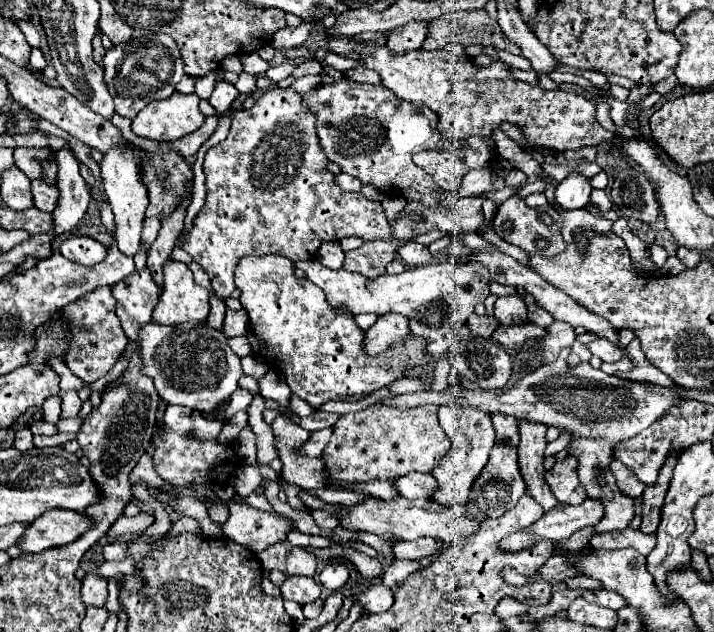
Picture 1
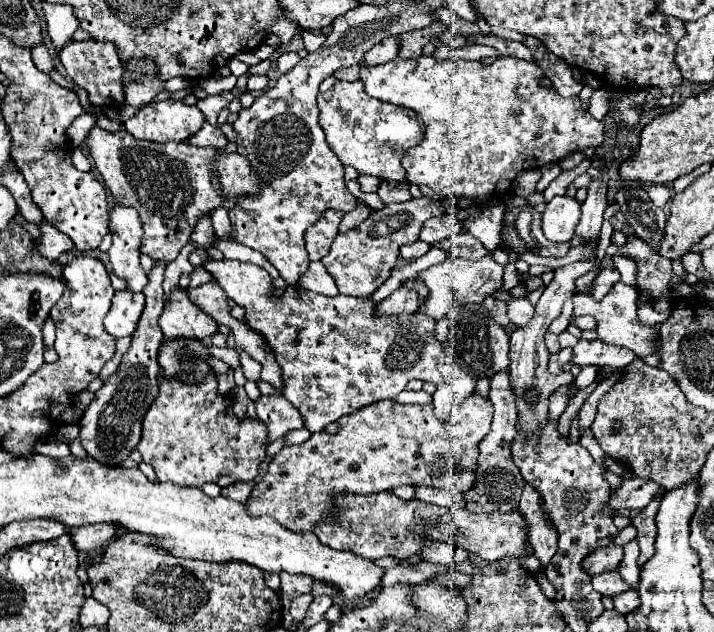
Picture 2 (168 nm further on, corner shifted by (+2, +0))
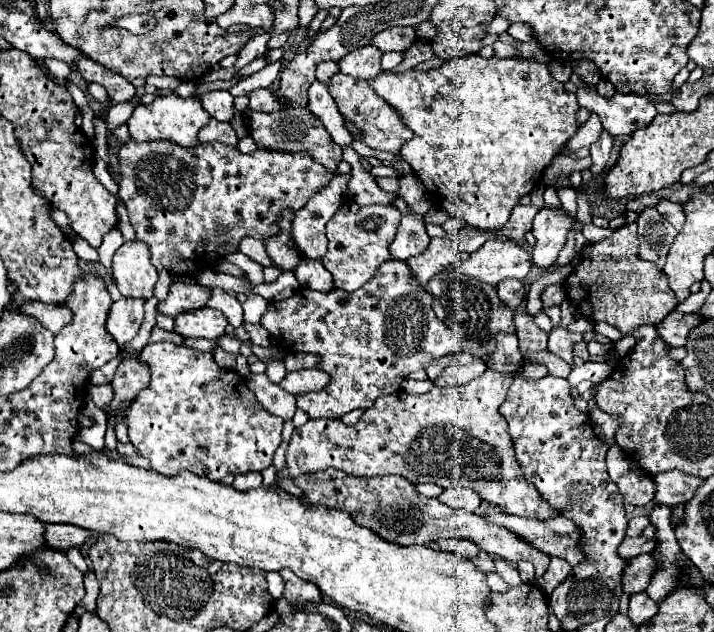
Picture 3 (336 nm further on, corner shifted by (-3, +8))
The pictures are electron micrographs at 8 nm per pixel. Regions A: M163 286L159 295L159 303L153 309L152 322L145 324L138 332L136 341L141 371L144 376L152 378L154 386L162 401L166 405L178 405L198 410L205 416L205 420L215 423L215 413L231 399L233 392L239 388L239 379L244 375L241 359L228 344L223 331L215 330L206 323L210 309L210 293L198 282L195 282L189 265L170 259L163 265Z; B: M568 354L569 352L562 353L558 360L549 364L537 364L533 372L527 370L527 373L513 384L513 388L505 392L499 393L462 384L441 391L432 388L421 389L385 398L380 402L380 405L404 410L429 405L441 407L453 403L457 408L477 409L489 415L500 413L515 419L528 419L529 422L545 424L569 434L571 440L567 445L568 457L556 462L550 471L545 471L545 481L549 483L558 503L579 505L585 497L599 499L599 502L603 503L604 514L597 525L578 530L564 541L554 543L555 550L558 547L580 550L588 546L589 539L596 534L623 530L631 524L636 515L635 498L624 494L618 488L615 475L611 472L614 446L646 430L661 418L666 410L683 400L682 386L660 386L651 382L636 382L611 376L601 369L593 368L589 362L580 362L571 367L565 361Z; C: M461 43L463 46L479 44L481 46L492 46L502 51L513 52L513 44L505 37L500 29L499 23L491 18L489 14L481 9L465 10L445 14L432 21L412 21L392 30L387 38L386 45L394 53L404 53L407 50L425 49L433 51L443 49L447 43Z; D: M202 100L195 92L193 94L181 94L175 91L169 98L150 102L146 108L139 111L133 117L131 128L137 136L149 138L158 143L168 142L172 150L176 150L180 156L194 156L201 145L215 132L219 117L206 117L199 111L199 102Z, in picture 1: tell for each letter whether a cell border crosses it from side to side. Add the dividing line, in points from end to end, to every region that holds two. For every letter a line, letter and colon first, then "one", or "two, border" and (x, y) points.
A: two, border (152, 321), (165, 325), (179, 324), (187, 321), (193, 324), (205, 322)
B: two, border (568, 456), (571, 455), (577, 462), (575, 472), (587, 496)
C: two, border (428, 21), (428, 32), (422, 42), (422, 48)
D: two, border (206, 117), (197, 129), (170, 143)

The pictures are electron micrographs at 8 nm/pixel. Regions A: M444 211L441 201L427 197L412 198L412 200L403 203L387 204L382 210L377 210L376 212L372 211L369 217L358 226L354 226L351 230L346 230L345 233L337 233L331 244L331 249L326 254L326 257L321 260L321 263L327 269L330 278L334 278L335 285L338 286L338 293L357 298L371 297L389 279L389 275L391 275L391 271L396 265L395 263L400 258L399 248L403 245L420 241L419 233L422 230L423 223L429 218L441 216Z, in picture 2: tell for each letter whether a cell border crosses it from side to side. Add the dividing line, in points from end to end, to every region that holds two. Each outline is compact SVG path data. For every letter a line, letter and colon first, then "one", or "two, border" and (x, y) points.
A: one

